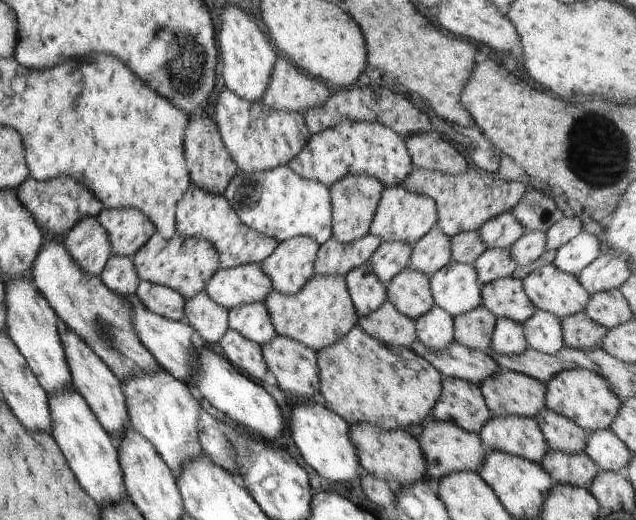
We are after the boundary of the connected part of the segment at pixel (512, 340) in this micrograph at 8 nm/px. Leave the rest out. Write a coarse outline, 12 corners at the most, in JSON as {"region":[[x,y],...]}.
{"region":[[497,318],[492,351],[521,354],[529,347],[523,324]]}

